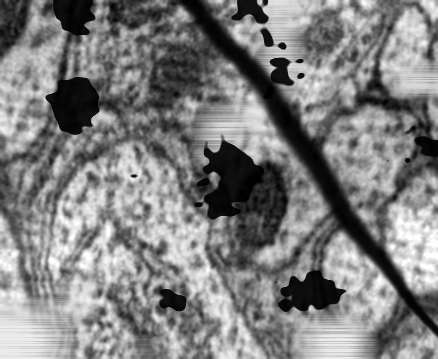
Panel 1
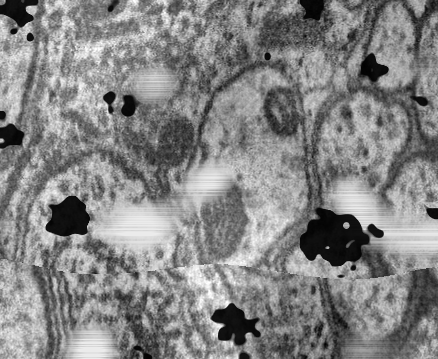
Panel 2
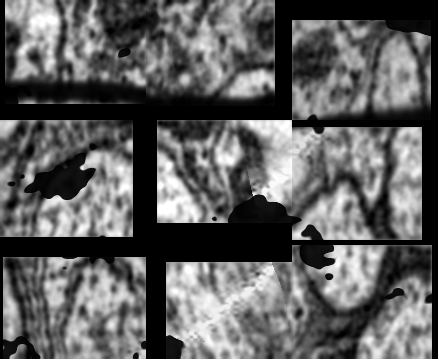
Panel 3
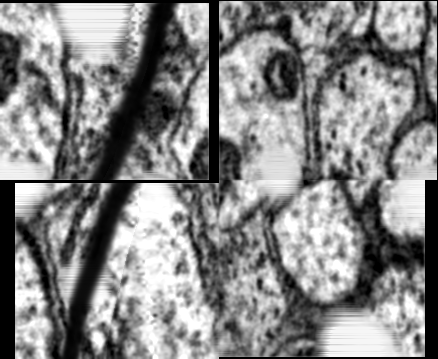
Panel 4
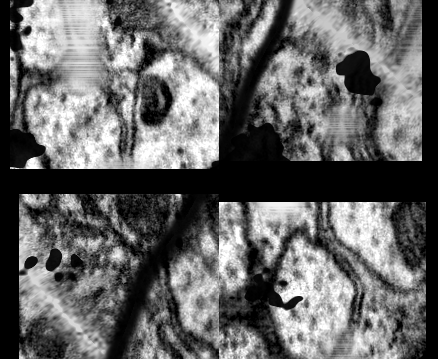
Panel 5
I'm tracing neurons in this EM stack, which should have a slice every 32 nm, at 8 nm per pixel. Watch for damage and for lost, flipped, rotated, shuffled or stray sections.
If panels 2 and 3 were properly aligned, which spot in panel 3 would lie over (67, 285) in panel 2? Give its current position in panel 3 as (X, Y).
(46, 302)

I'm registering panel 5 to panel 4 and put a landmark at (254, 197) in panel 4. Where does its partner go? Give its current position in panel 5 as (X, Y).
(370, 260)

